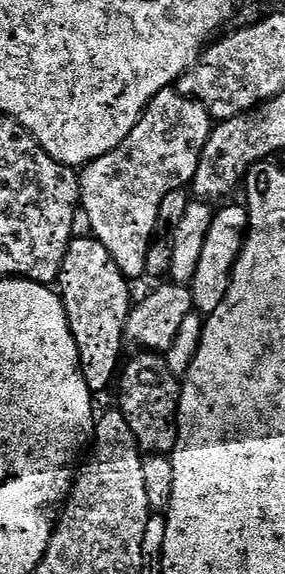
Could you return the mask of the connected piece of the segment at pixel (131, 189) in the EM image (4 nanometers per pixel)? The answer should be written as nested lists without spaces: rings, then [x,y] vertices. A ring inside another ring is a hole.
[[[174,88],[162,90],[146,105],[142,119],[119,146],[81,167],[78,174],[82,189],[81,209],[92,212],[95,219],[126,214],[122,218],[126,234],[121,234],[120,223],[110,222],[106,235],[100,238],[118,263],[127,264],[134,254],[141,255],[147,249],[146,234],[155,233],[158,209],[164,204],[164,196],[193,183],[211,129],[212,119],[203,102],[185,98]]]

